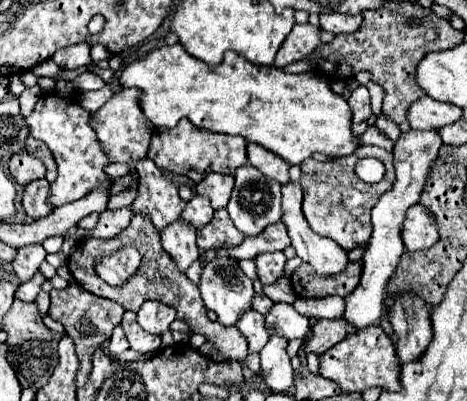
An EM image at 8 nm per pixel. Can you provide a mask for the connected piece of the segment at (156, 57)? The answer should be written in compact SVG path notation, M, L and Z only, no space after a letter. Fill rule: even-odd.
M175 44L161 46L149 52L145 58L129 62L119 76L119 84L123 88L133 86L141 90L139 106L157 128L173 128L181 118L189 118L191 124L195 124L197 128L219 134L235 134L243 136L247 142L257 142L285 158L289 164L301 164L315 152L327 154L329 158L341 158L357 150L359 140L351 134L349 104L343 96L333 94L327 80L319 74L287 74L275 66L257 66L251 64L245 56L231 50L223 56L223 62L219 66L209 66L185 54L185 48L181 44Z

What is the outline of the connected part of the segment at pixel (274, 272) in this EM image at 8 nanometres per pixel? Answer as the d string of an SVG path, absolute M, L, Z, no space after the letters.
M265 252L265 254L259 254L255 258L259 280L263 284L273 284L275 280L279 280L283 276L285 262L287 262L287 258L285 258L283 252Z

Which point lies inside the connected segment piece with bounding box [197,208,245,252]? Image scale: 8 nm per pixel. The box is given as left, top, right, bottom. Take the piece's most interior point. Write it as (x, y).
(220, 231)

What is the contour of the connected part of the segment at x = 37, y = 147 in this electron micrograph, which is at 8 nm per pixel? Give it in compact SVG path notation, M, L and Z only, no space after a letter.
M27 138L25 140L25 150L29 152L29 154L33 154L35 158L39 158L45 166L47 166L47 180L49 182L53 182L53 178L57 178L57 164L55 164L55 160L53 160L53 154L51 154L51 150L45 146L45 142L41 142L41 140L35 140L35 138Z

